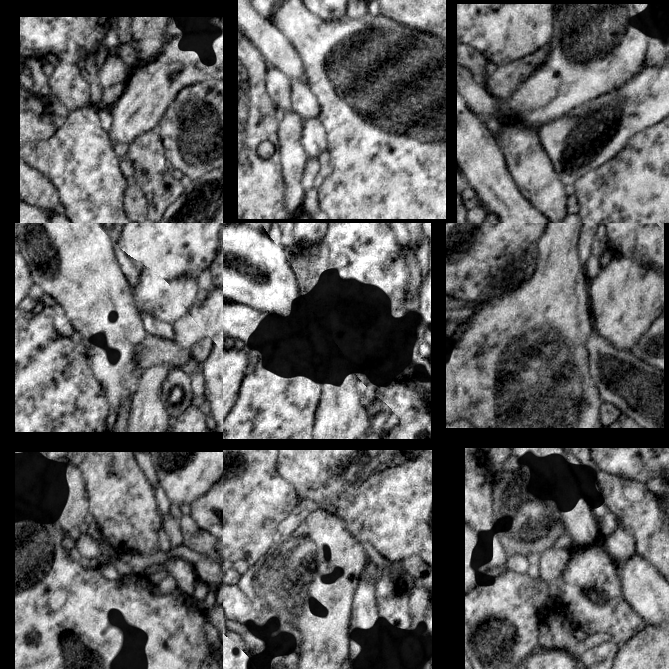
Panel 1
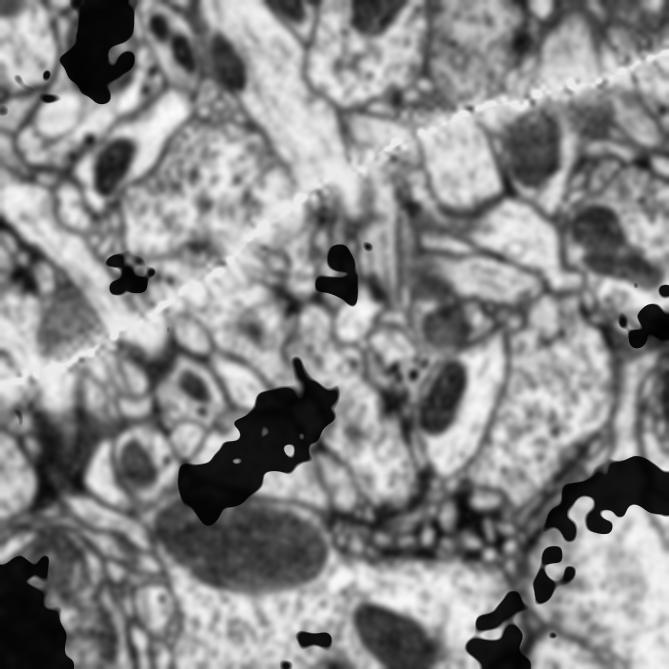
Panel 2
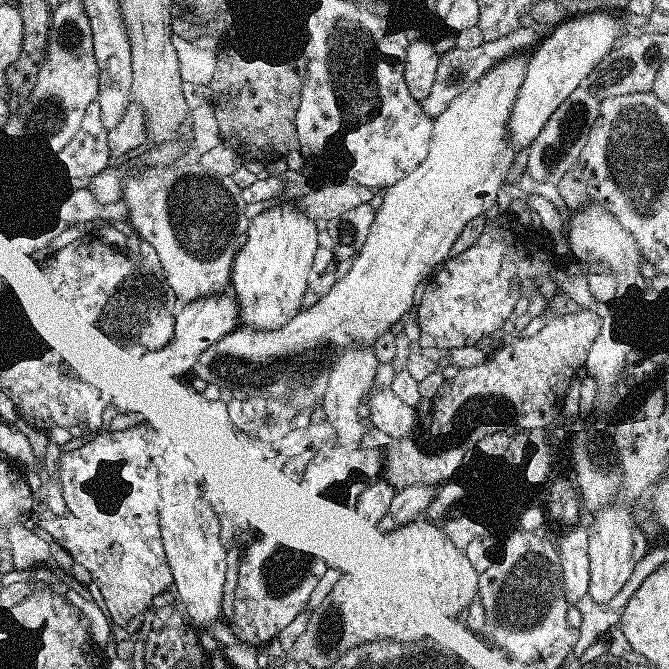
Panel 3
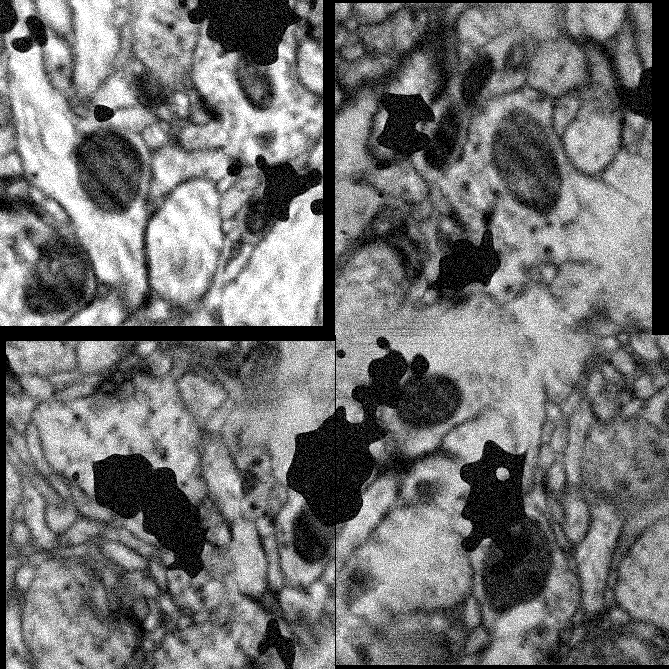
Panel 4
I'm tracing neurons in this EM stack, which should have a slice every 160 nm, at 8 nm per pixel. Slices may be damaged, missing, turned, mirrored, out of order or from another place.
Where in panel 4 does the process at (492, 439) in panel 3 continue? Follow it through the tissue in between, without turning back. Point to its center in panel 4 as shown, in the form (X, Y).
(462, 443)

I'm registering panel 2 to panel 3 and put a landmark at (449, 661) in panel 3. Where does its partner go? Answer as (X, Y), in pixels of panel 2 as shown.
(201, 533)

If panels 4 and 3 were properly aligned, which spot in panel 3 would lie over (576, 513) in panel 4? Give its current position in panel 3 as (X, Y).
(585, 553)

